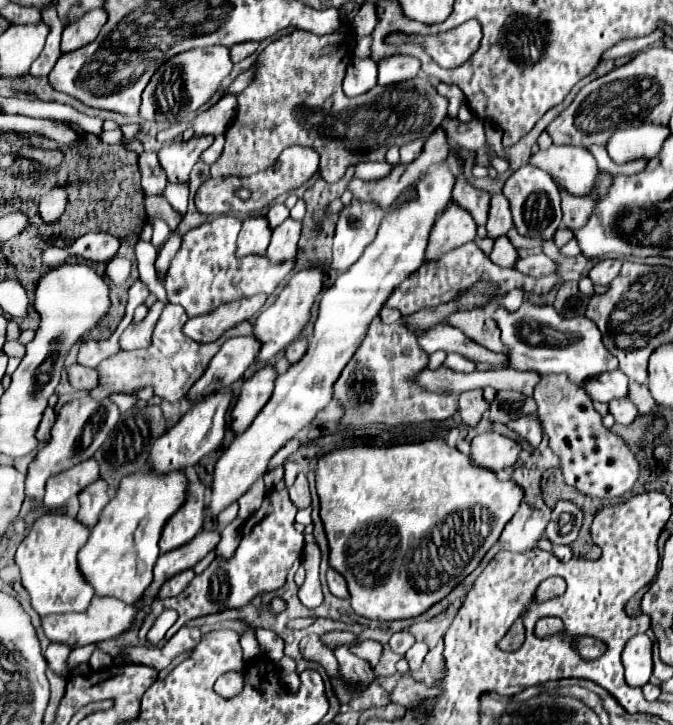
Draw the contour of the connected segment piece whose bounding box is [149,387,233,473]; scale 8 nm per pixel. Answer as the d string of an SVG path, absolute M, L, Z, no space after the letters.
M223 387L211 395L207 395L205 399L197 401L163 437L159 437L151 449L149 455L149 465L153 465L153 469L157 469L157 473L167 473L167 471L185 471L193 465L197 465L205 455L209 455L211 451L219 449L225 437L225 425L227 425L227 409L231 405L231 397L233 397L233 389L231 387Z

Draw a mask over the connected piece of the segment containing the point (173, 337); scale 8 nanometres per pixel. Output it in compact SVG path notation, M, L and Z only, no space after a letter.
M165 305L155 331L153 331L153 339L151 345L141 349L141 351L121 351L115 353L113 357L101 361L97 365L97 373L99 373L99 385L97 389L91 391L93 399L101 399L101 397L109 397L111 393L133 393L139 387L153 387L155 395L167 401L181 401L187 391L193 387L193 383L205 373L209 361L213 359L213 355L219 351L219 347L237 335L251 335L253 327L245 321L239 323L237 327L225 331L217 341L213 343L197 343L193 339L189 339L183 333L183 325L187 323L187 313L185 309L181 309L179 305Z

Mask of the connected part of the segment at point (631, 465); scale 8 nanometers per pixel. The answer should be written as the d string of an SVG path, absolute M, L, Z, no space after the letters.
M565 373L541 375L533 393L543 431L549 435L551 449L561 459L565 483L597 499L615 499L627 493L639 477L639 461L621 437L601 425L601 415L593 409L587 391L569 381Z

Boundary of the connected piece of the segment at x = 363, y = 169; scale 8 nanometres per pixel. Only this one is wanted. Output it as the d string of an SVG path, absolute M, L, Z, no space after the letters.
M359 163L355 165L355 177L363 181L383 179L391 171L389 163Z

